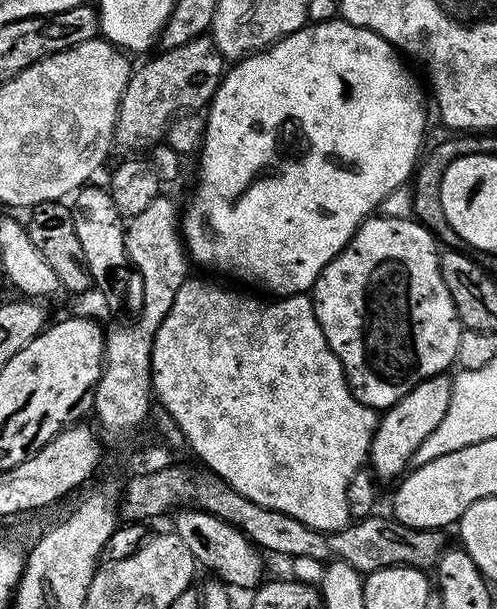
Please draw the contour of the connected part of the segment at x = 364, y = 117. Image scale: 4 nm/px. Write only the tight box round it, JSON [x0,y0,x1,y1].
[182,18,424,297]

